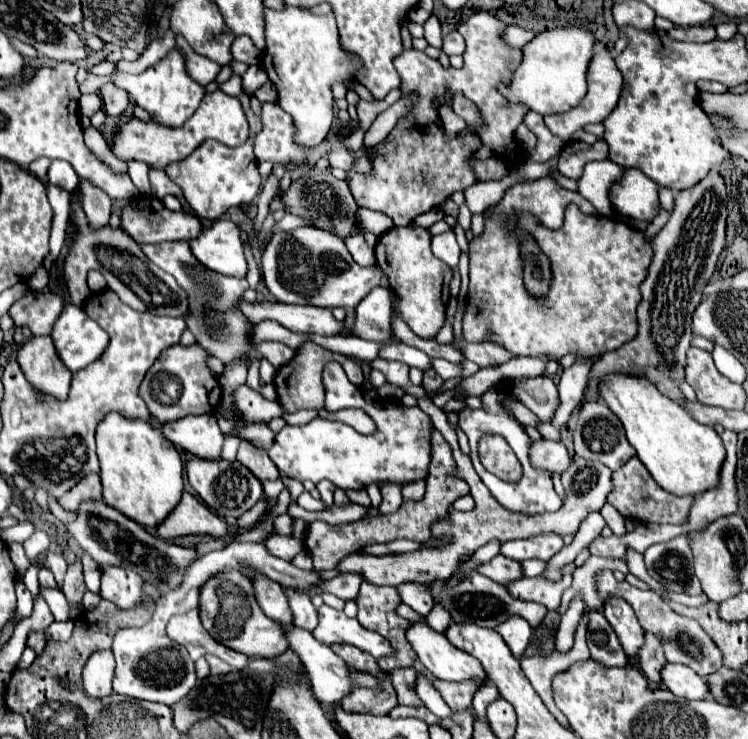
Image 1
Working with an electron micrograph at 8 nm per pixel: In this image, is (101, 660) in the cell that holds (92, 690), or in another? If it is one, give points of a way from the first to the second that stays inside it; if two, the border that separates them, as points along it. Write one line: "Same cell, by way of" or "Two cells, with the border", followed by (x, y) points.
Same cell, by way of (96, 675)

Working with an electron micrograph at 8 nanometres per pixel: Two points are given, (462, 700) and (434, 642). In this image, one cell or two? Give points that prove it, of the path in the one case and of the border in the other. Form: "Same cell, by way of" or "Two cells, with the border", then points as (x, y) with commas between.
Two cells, with the border (417, 658), (438, 679), (451, 682), (476, 682)

